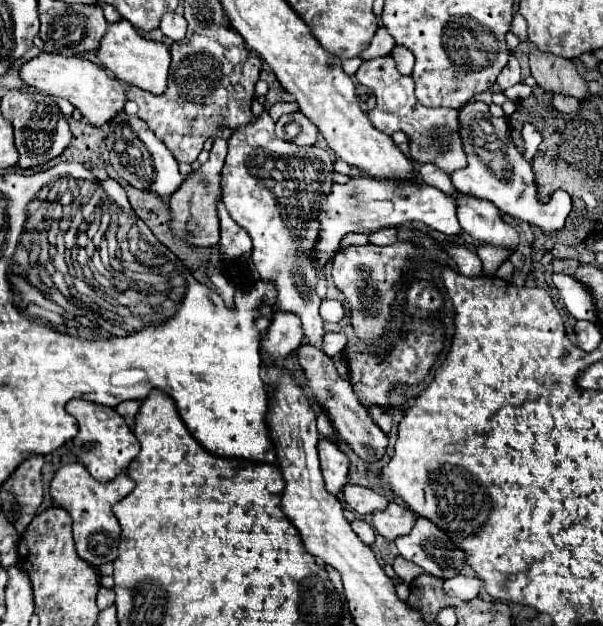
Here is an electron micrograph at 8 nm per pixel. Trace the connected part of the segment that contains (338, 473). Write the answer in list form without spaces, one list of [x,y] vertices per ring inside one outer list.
[[[321,437],[319,439],[319,459],[321,459],[321,471],[325,477],[325,485],[329,493],[337,495],[347,483],[349,457],[339,449],[337,443]]]

